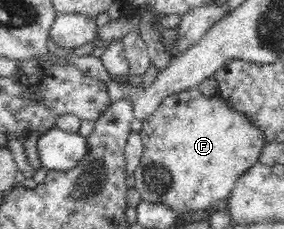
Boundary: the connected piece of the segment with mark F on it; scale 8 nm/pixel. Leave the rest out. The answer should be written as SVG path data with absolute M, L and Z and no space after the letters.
M198 86L165 97L165 100L158 106L158 109L141 122L142 128L139 131L139 135L143 141L143 154L140 163L133 173L135 179L134 189L140 194L140 198L142 198L143 201L167 205L168 207L171 207L175 213L200 211L202 209L207 209L207 207L216 206L220 204L220 201L227 200L233 191L233 186L236 181L238 181L238 177L240 177L247 169L250 169L251 165L254 165L259 161L260 152L267 144L265 142L264 134L251 121L248 121L243 113L234 111L233 107L231 107L229 103L226 103L219 95L205 97L200 90L198 90Z

